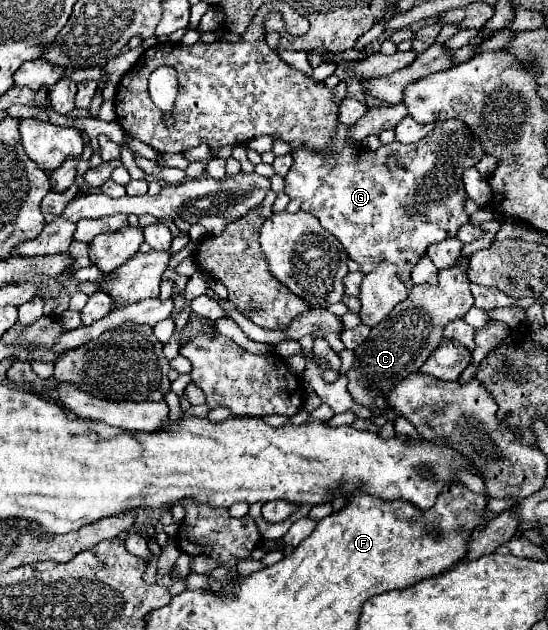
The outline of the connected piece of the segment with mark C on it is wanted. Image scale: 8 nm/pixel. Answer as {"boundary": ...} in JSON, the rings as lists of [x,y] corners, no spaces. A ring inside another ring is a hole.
{"boundary":[[[460,265],[444,269],[438,273],[438,285],[414,285],[408,297],[398,303],[390,315],[370,331],[368,339],[354,351],[354,367],[346,373],[348,391],[352,399],[372,411],[384,413],[390,409],[386,393],[392,389],[390,385],[400,379],[416,373],[430,353],[440,345],[442,331],[446,323],[464,317],[466,311],[474,305],[474,297],[470,293],[470,281]]]}

